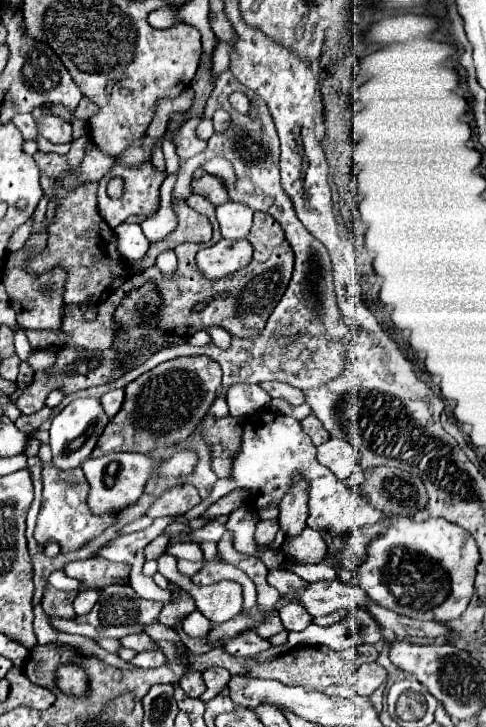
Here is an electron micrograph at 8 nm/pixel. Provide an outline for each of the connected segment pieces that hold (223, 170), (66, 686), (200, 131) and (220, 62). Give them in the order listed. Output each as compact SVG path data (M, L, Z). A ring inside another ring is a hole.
M215 157L202 166L205 173L215 175L229 182L235 182L236 176L232 164L222 157Z
M62 666L58 668L58 688L62 688L66 694L78 694L84 696L88 690L86 672L78 666Z
M202 118L200 120L200 124L198 124L198 128L196 128L196 136L200 138L200 140L210 140L210 136L212 136L212 118Z
M218 42L218 46L216 46L216 50L214 50L214 54L212 54L212 60L214 60L214 80L218 78L218 74L220 74L220 70L224 70L224 68L228 68L228 58L230 58L230 46L228 46L228 42Z

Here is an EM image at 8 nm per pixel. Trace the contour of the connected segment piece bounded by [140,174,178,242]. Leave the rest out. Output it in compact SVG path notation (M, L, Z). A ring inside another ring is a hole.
M176 174L168 176L162 186L160 186L160 208L156 210L154 216L146 218L140 228L144 230L144 236L150 240L150 242L158 242L158 240L164 240L164 234L170 234L176 230L176 224L178 224L178 218L174 214L174 208L172 208L172 186L174 186L174 180L176 180Z

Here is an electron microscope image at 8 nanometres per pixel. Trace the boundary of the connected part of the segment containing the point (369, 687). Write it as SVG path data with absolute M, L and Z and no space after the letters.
M376 662L364 664L358 668L358 678L356 678L356 694L358 696L372 696L372 692L384 684L386 680L386 670L380 668Z

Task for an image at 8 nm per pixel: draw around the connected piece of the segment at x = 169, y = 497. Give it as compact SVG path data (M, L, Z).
M178 484L172 490L164 492L154 500L154 504L146 510L146 516L160 518L160 516L182 516L190 508L200 504L198 490L192 484Z

